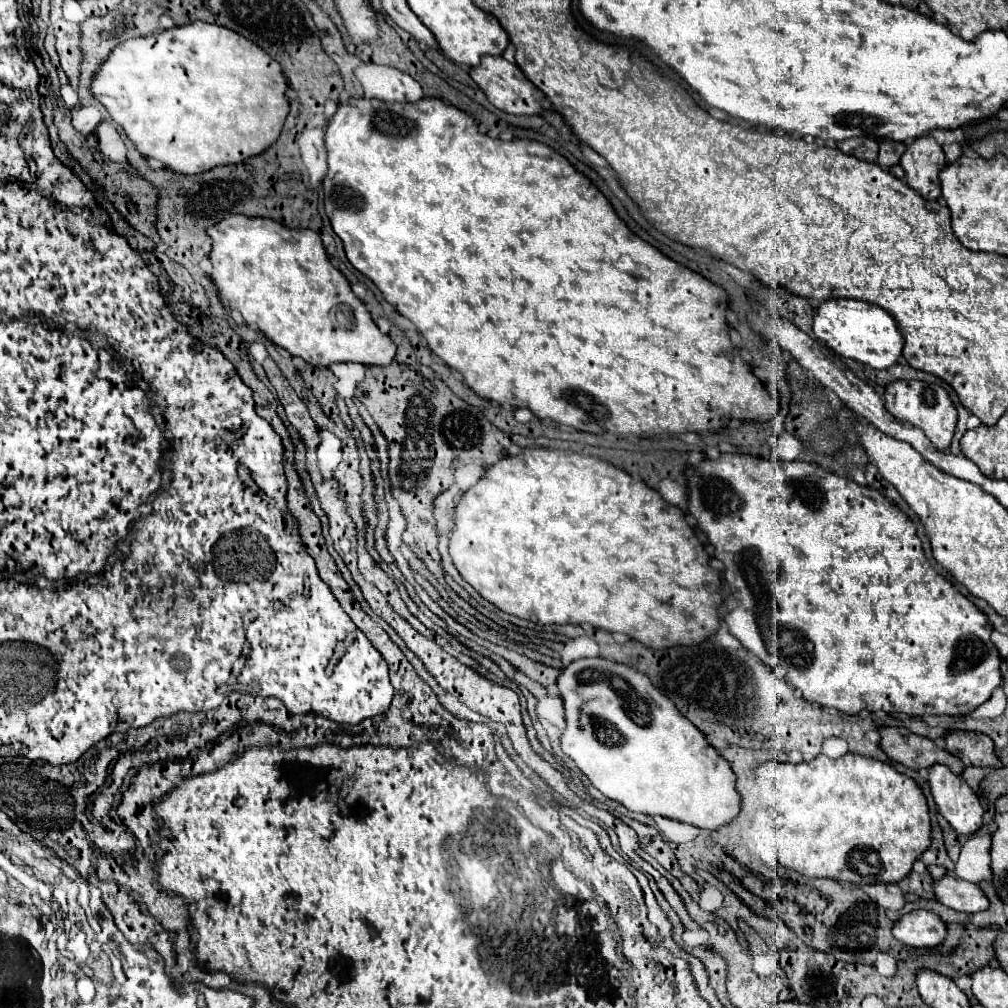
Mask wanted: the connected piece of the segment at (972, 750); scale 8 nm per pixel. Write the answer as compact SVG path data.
M953 731L945 737L945 743L949 753L967 759L975 767L1001 767L995 745L987 735L973 731Z

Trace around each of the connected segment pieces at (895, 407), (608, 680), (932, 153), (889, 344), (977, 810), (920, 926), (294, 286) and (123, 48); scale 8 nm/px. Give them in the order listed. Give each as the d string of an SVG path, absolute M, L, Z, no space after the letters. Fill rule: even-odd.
M893 381L885 389L885 409L897 419L909 421L911 425L923 429L927 439L939 451L949 449L955 433L955 425L957 425L957 409L943 387L935 383L925 383L925 381Z
M589 657L565 667L557 685L567 715L561 747L603 795L625 805L629 811L661 815L709 831L717 831L739 815L741 797L735 789L735 773L729 763L715 751L705 735L679 713L673 701L653 687L647 675L623 663Z
M931 135L915 139L901 157L901 165L907 173L905 183L909 187L913 187L923 199L939 199L939 171L947 165L947 159L941 145L937 145Z
M855 299L823 301L819 305L819 311L815 313L813 331L817 339L823 341L837 355L855 359L873 369L887 369L895 365L897 359L901 357L901 349L905 343L899 323L893 319L891 313L887 313L879 305L869 305L865 301L855 301Z
M945 765L929 769L929 785L939 813L959 835L973 835L983 825L983 807L979 797Z
M917 909L895 923L893 935L909 947L939 947L947 937L947 925L933 911Z
M231 215L217 225L207 229L209 237L213 239L211 249L211 263L213 263L213 281L219 293L229 301L231 309L241 311L245 323L273 343L287 350L292 356L303 357L307 363L315 367L327 367L331 363L355 361L363 365L389 365L395 359L397 345L391 341L389 335L383 335L379 327L373 323L367 307L363 301L355 297L351 291L349 281L335 269L323 249L321 237L311 229L289 229L273 219L267 217L243 217ZM337 305L349 305L355 317L355 327L349 331L335 329L329 313Z
M195 21L183 27L173 27L167 29L163 33L155 33L149 37L137 37L137 39L129 39L121 45L117 45L113 49L113 53L109 55L109 59L101 65L99 73L95 75L93 83L91 83L91 91L95 95L97 101L101 101L107 111L111 113L113 121L117 125L121 125L127 133L127 137L135 143L135 147L145 155L145 157L153 157L163 161L169 169L177 171L177 173L185 173L185 175L193 175L193 173L201 173L201 171L209 171L217 165L231 165L231 163L241 163L249 157L261 155L267 147L271 147L281 133L281 127L285 123L285 117L289 113L289 101L285 103L285 91L287 91L287 77L281 71L281 65L269 57L265 51L261 51L261 47L257 47L255 43L251 43L249 39L237 35L235 31L221 27L221 25L211 25L205 21Z

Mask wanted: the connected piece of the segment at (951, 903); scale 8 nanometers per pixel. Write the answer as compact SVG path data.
M949 871L943 879L935 881L933 889L935 889L937 901L941 901L943 905L955 911L979 913L979 911L989 909L989 899L981 891L981 887L959 879L953 871Z

